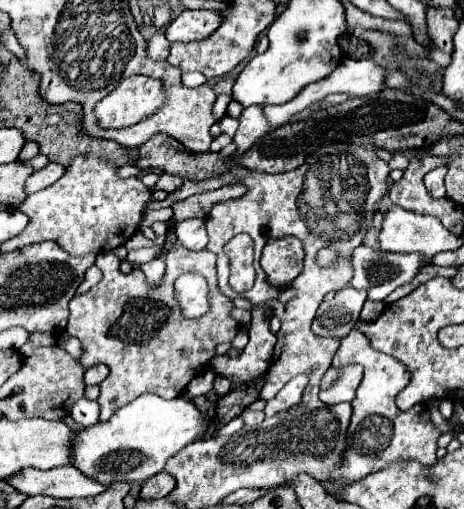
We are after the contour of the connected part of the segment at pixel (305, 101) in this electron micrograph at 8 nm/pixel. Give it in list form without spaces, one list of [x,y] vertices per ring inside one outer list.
[[[346,58],[346,60],[342,60],[342,64],[338,64],[338,68],[334,72],[330,72],[330,76],[326,76],[326,80],[318,80],[318,82],[308,84],[306,88],[302,88],[302,92],[298,92],[298,96],[294,96],[294,100],[290,100],[290,104],[278,104],[278,106],[264,108],[264,116],[268,118],[270,126],[282,126],[288,120],[292,120],[296,114],[300,114],[302,110],[306,110],[312,104],[324,100],[328,94],[344,92],[350,98],[376,94],[376,92],[380,92],[384,88],[384,76],[386,76],[386,70],[380,68],[378,64],[374,64],[372,60],[352,60],[352,58]]]

